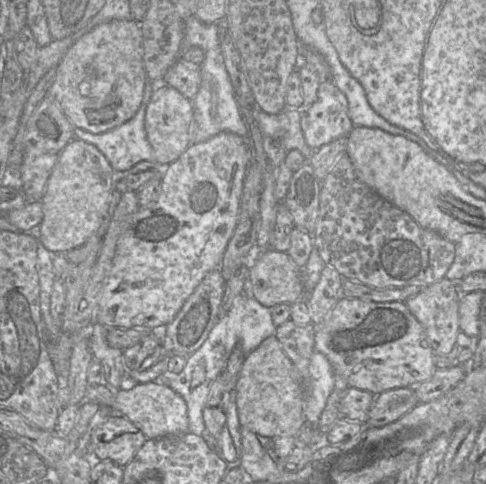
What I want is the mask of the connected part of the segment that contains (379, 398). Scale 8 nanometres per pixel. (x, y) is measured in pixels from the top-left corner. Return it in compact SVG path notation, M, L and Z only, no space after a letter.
M413 387L384 391L375 396L365 427L383 427L390 424L419 404Z

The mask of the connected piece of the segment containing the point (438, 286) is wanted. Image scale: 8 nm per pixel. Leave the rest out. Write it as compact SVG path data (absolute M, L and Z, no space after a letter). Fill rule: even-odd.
M443 278L436 283L423 287L418 294L404 302L423 326L434 352L441 356L448 356L456 345L457 335L460 332L459 299L461 295L457 282Z

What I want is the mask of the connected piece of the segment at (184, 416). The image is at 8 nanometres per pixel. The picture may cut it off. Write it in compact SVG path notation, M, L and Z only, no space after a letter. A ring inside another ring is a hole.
M160 382L138 383L129 391L106 385L89 384L85 400L107 406L123 413L123 416L133 422L147 439L188 433L189 421L185 400L170 387Z

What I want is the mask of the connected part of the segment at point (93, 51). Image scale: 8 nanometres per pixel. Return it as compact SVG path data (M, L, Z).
M111 20L97 25L80 37L57 65L55 79L48 90L75 128L93 134L114 129L129 121L138 111L148 79L143 62L142 33L135 20Z

